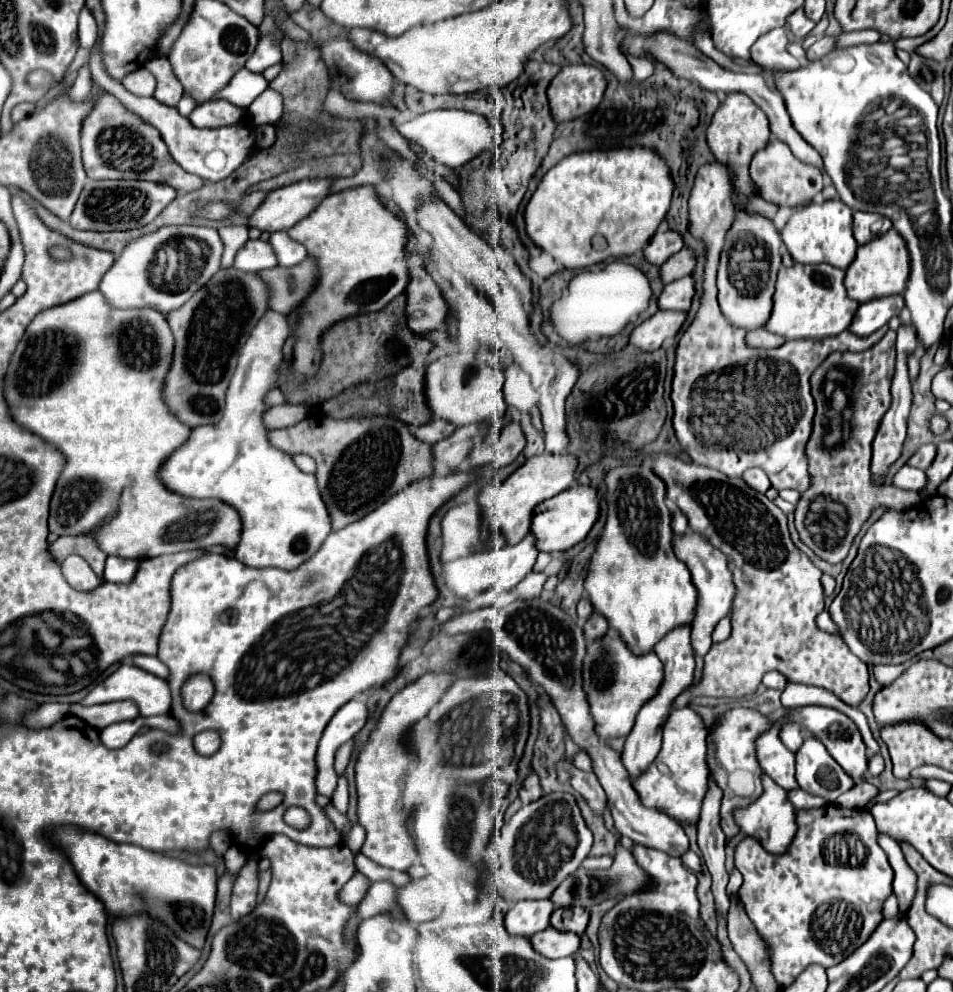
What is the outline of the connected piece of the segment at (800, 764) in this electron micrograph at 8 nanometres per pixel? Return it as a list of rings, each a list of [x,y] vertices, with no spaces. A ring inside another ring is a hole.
[[[808,737],[796,753],[796,781],[800,789],[828,803],[834,803],[836,797],[854,787],[854,779],[830,757],[816,737]]]

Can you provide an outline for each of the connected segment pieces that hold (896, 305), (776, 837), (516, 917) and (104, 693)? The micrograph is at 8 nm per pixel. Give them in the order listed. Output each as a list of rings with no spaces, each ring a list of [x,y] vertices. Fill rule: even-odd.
[[[900,295],[894,297],[884,297],[882,301],[868,301],[866,305],[860,305],[848,331],[858,335],[858,337],[868,337],[882,325],[890,321],[890,317],[900,315],[904,307],[904,299]]]
[[[766,773],[762,775],[762,785],[764,785],[764,791],[756,801],[752,801],[746,807],[734,809],[734,821],[742,833],[758,837],[762,841],[762,847],[768,849],[770,853],[784,853],[788,849],[790,841],[794,839],[794,833],[796,833],[794,807],[788,801],[786,791],[782,787],[778,787]]]
[[[550,899],[518,901],[506,913],[506,931],[510,935],[532,937],[534,933],[538,933],[550,925],[552,911],[554,911],[554,905]]]
[[[122,663],[108,679],[104,679],[102,683],[98,683],[84,699],[84,705],[96,705],[96,703],[112,703],[112,701],[122,701],[122,699],[130,699],[138,705],[140,717],[152,717],[152,715],[168,715],[170,709],[170,689],[168,683],[140,667]]]

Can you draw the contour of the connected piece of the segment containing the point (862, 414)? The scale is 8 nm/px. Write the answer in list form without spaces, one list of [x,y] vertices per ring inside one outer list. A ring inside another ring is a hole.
[[[888,331],[874,347],[862,353],[832,353],[818,371],[814,371],[812,393],[816,399],[816,417],[814,417],[814,433],[810,437],[810,445],[806,447],[806,455],[810,457],[810,469],[816,469],[814,473],[814,487],[810,487],[806,493],[802,493],[798,507],[796,507],[796,529],[800,533],[800,539],[824,561],[828,563],[842,563],[842,559],[848,555],[848,549],[858,535],[860,527],[868,521],[868,517],[876,509],[888,509],[888,511],[908,511],[920,503],[920,497],[916,491],[904,491],[896,487],[876,485],[870,473],[870,447],[872,439],[876,435],[878,423],[886,409],[890,407],[890,381],[894,375],[894,351],[896,331]]]

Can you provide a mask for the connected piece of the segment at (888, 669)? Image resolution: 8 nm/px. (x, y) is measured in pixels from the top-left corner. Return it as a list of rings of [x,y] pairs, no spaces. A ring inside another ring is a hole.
[[[908,661],[906,665],[874,665],[874,677],[876,677],[876,681],[878,681],[882,687],[886,687],[886,685],[890,685],[896,677],[900,677],[910,665],[912,665],[912,661]]]

